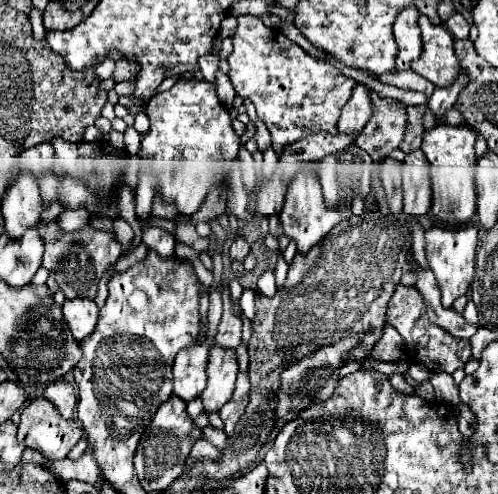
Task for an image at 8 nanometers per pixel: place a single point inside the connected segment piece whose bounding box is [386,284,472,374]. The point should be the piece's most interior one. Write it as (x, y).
(440, 351)

